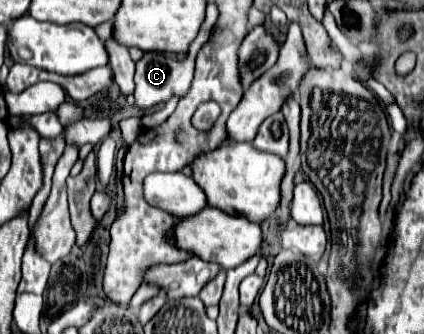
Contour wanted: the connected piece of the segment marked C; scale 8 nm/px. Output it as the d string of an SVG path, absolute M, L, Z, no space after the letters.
M190 51L190 55L180 65L176 59L164 53L144 53L142 59L136 61L136 105L146 111L150 107L156 107L158 103L166 103L172 95L182 97L192 83L194 55L196 51Z

